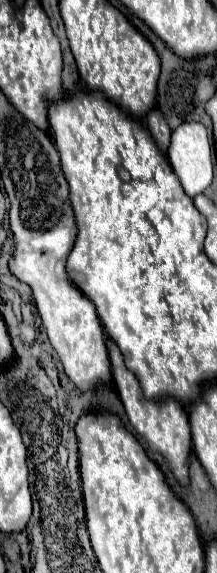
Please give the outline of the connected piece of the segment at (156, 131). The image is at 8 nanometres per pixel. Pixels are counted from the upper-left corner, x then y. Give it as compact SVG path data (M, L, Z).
M156 108L148 112L148 130L150 130L154 142L158 144L158 148L166 154L168 142L170 142L170 128L168 128L164 116L160 114L160 110L156 110Z

